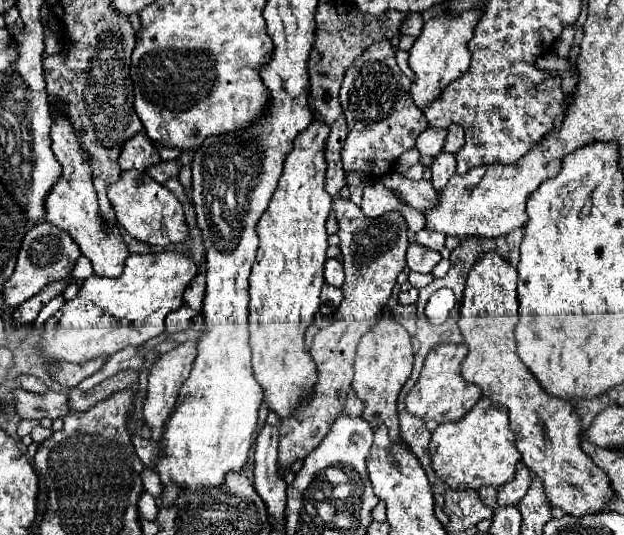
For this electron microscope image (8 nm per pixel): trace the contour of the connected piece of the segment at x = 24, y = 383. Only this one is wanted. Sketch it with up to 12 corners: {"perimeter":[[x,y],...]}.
{"perimeter":[[23,375],[21,387],[29,393],[41,393],[47,391],[45,383],[33,377]]}

